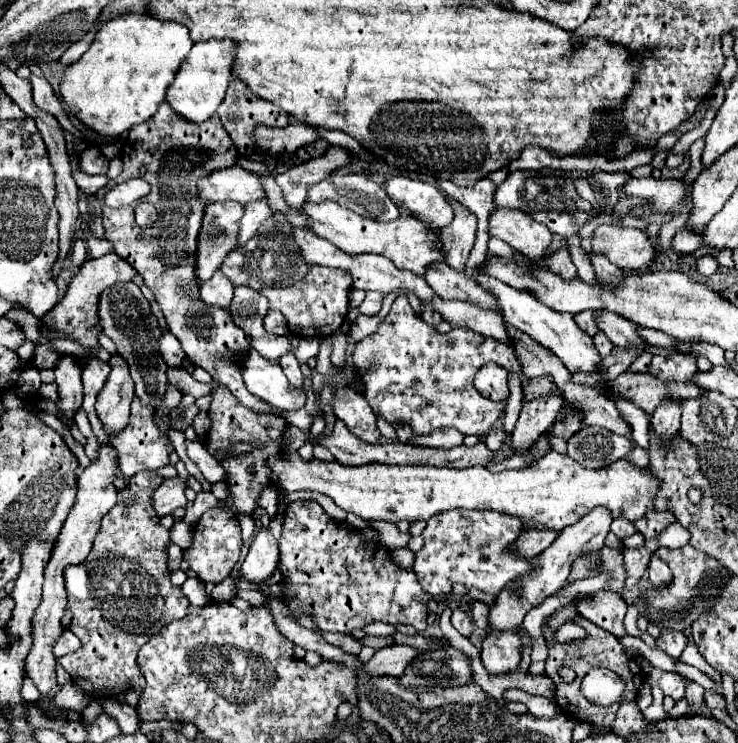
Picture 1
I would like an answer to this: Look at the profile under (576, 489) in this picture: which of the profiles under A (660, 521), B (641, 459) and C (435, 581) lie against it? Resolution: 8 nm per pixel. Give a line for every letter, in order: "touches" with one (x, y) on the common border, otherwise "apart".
A: touches (643, 515)
B: touches (634, 465)
C: touches (481, 510)

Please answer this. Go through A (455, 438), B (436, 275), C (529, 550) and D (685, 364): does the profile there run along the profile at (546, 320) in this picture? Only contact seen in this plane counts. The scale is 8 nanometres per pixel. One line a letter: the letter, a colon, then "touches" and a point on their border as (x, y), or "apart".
A: apart
B: touches (489, 291)
C: apart
D: apart

